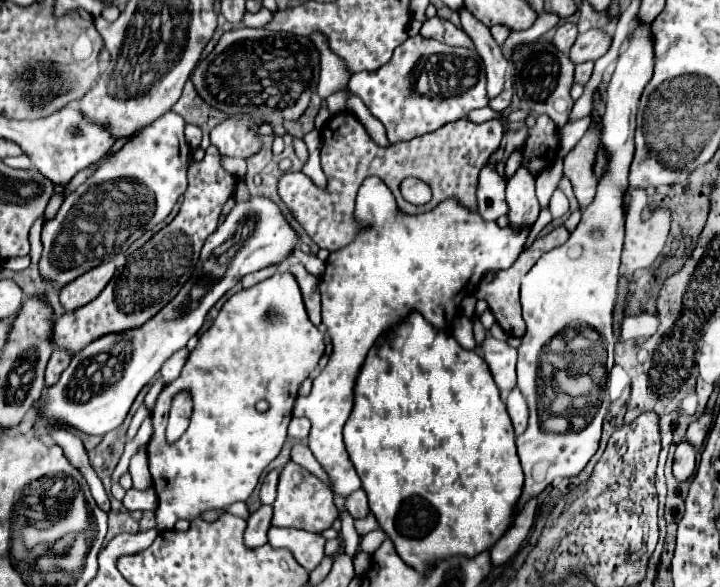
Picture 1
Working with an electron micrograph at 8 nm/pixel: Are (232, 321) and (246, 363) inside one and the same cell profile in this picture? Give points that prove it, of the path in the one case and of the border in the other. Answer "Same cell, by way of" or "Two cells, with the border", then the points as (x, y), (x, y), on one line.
Same cell, by way of (247, 355)

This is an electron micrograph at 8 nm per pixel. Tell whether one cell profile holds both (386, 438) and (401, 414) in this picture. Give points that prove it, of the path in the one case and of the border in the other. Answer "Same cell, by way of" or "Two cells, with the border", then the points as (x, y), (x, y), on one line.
Same cell, by way of (387, 438)

